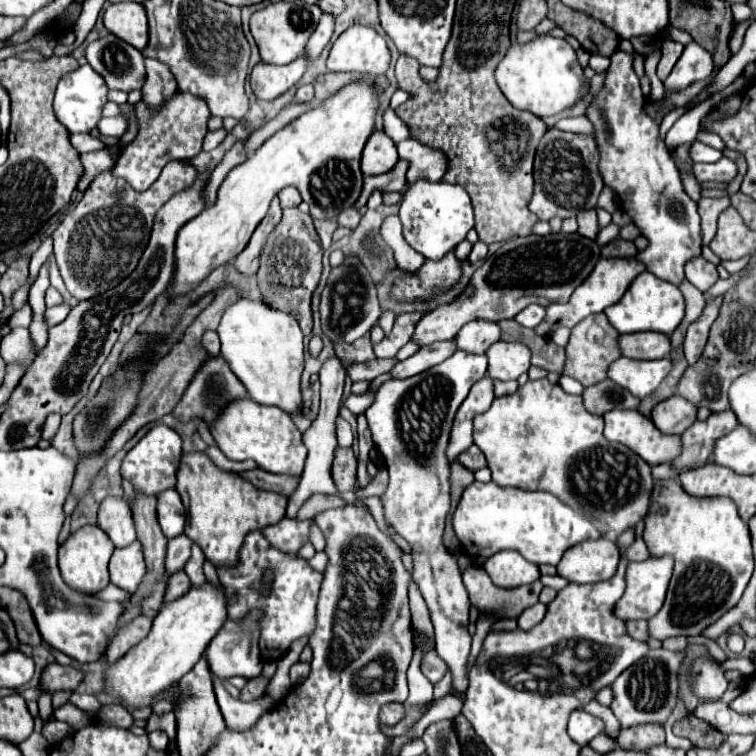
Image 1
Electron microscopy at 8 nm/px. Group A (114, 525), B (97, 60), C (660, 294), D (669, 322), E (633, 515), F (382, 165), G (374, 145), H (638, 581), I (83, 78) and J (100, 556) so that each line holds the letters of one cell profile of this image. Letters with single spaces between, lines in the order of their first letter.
A
B
C D
E
F G
H
I
J

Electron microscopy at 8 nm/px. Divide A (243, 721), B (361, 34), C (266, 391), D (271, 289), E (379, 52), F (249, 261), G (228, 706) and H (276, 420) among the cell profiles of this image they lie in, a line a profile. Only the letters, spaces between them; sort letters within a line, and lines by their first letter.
A G
B E
C
D
F
H

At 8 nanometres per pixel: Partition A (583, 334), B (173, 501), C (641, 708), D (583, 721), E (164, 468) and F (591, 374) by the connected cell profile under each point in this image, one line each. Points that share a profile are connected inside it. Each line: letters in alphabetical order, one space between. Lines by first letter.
A F
B
C
D
E

